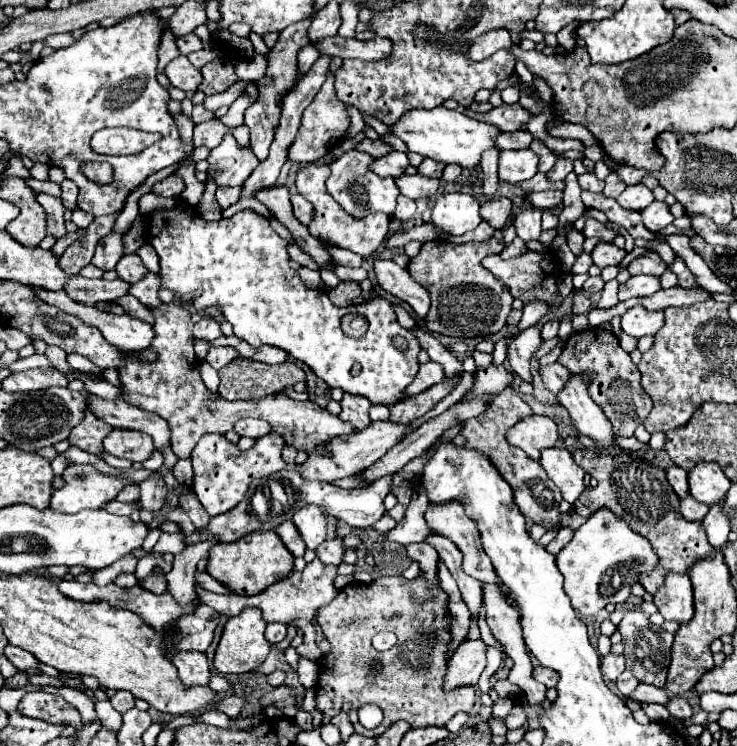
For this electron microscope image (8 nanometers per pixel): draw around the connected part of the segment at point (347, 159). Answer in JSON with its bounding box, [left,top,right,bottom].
[326,151,400,217]

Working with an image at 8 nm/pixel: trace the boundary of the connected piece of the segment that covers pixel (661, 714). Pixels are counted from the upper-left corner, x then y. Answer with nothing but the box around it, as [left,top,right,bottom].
[642,703,670,721]

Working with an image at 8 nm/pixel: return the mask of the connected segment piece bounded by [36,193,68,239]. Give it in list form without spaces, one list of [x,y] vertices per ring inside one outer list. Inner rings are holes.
[[[41,193],[36,195],[36,201],[46,211],[46,233],[52,235],[54,239],[66,237],[68,231],[64,227],[64,207],[62,207],[60,197],[52,197],[52,195]]]

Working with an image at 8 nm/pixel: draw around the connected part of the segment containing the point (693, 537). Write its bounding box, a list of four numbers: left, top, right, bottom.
[572,449,712,593]

